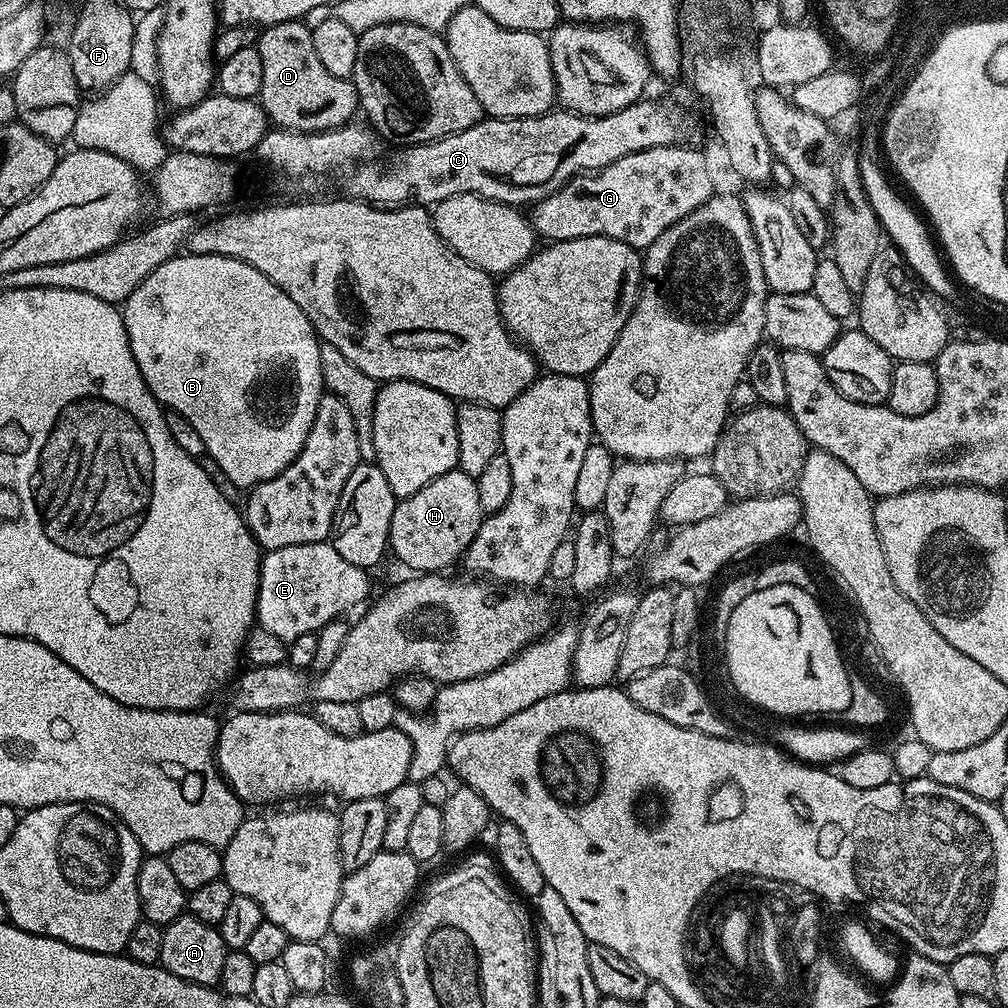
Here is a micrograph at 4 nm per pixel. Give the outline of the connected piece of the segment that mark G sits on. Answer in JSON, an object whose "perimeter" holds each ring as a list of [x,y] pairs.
{"perimeter":[[[692,146],[626,154],[626,158],[610,162],[610,166],[572,177],[557,192],[531,205],[532,229],[548,242],[605,236],[629,248],[647,250],[666,229],[701,208],[714,195],[707,158],[688,147]]]}

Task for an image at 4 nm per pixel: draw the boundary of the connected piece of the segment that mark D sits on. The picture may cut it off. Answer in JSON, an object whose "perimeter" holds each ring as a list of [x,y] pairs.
{"perimeter":[[[287,20],[281,24],[267,25],[259,33],[254,45],[262,58],[262,90],[258,97],[258,103],[264,107],[269,121],[273,125],[287,128],[293,132],[329,132],[335,128],[341,128],[349,123],[352,116],[360,108],[358,90],[351,80],[334,78],[326,66],[314,54],[314,42],[312,41],[312,29],[307,23],[300,20]]]}

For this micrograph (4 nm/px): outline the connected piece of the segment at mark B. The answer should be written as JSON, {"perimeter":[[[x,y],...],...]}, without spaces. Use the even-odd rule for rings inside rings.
{"perimeter":[[[177,254],[162,262],[154,274],[138,285],[134,294],[124,301],[122,315],[134,362],[138,362],[146,386],[161,406],[176,411],[198,430],[199,437],[205,442],[207,459],[218,462],[222,474],[226,474],[237,488],[251,490],[282,474],[282,470],[298,458],[308,435],[300,434],[296,426],[273,430],[265,430],[261,425],[252,426],[252,419],[246,413],[247,387],[254,385],[263,367],[287,360],[306,366],[304,354],[310,354],[308,342],[321,342],[298,302],[274,286],[266,274],[234,258]]]}

